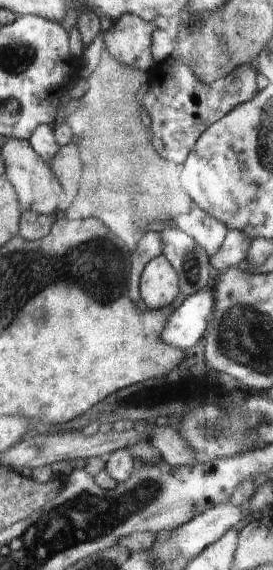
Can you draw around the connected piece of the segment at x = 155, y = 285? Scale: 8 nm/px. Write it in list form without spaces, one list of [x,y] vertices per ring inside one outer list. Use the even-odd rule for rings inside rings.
[[[163,254],[146,263],[138,285],[144,305],[154,310],[171,305],[179,295],[178,275],[176,268]]]

